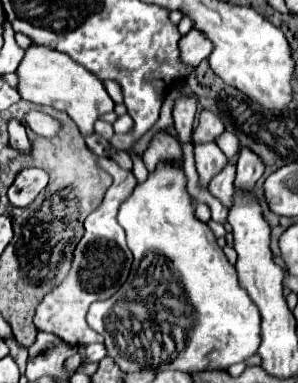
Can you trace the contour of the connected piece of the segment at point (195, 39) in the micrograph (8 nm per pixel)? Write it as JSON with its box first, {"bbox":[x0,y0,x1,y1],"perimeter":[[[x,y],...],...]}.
{"bbox":[180,29,212,65],"perimeter":[[[190,29],[182,39],[180,39],[180,53],[182,61],[188,65],[198,65],[204,57],[212,53],[212,41],[198,29]]]}

